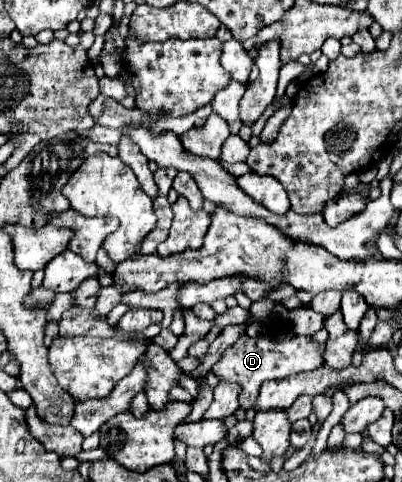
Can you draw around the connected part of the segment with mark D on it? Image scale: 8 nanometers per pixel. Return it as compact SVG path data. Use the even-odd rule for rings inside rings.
M242 335L230 349L224 351L222 359L212 367L212 371L220 379L236 381L242 387L240 407L250 409L256 403L260 385L264 381L284 379L284 377L290 377L290 375L296 375L296 373L318 369L324 363L322 351L324 351L324 345L320 345L320 343L316 343L308 337L302 337L302 335L294 335L294 337L284 339L284 341L278 341L272 335L258 335L258 337Z

